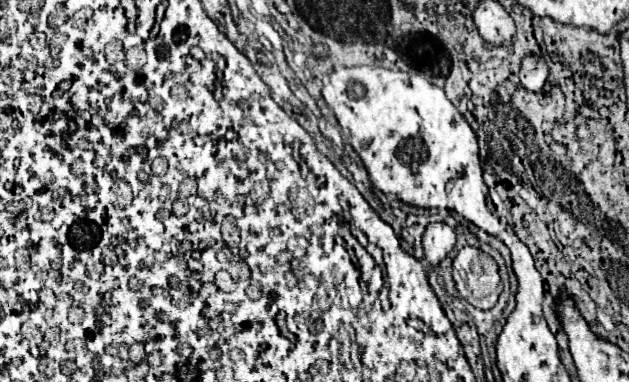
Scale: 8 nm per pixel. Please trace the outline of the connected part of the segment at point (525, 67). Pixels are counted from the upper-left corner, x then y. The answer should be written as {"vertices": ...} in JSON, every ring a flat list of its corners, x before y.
{"vertices":[[526,56,522,62,522,70,520,70,520,82,526,90,536,92,546,84,546,76,548,76,548,64,544,62,544,58,536,58,536,56]]}

